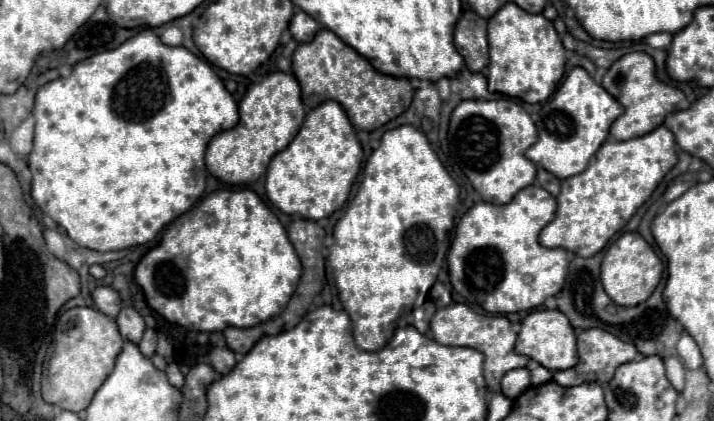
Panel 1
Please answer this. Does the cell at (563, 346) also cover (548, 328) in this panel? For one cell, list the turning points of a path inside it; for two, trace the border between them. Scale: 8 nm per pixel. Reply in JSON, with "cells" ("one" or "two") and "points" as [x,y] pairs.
{"cells":"one","points":[[560,337]]}

